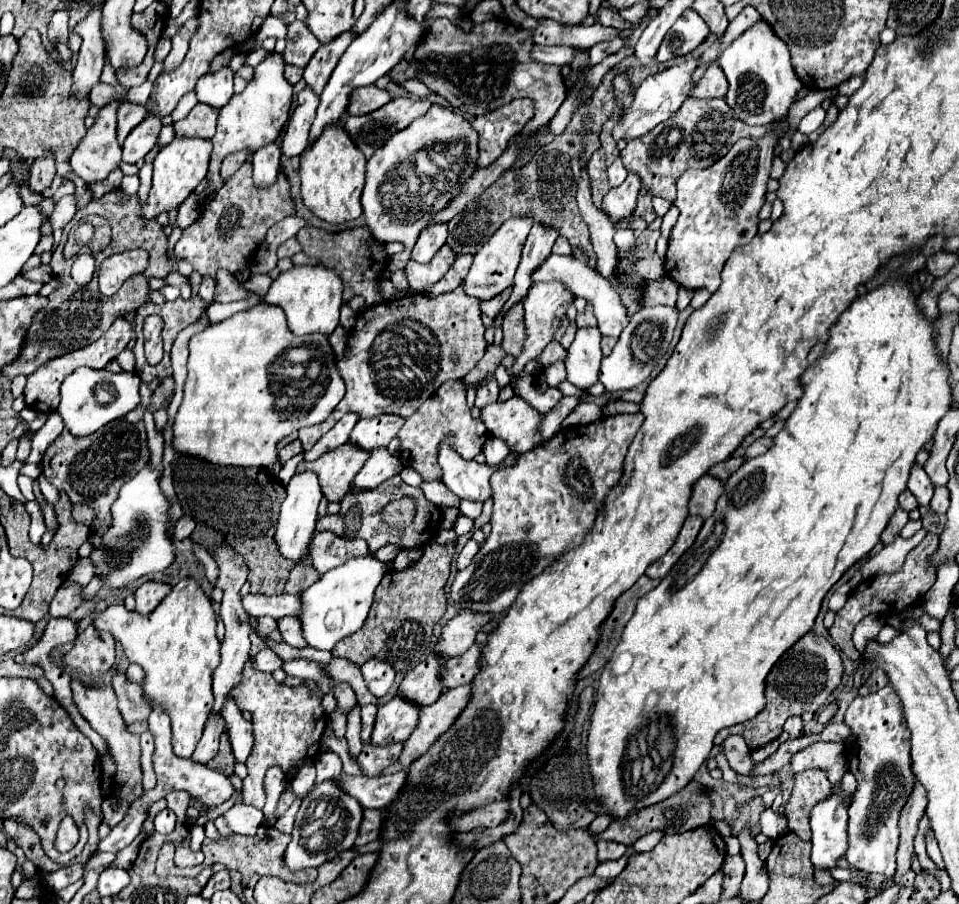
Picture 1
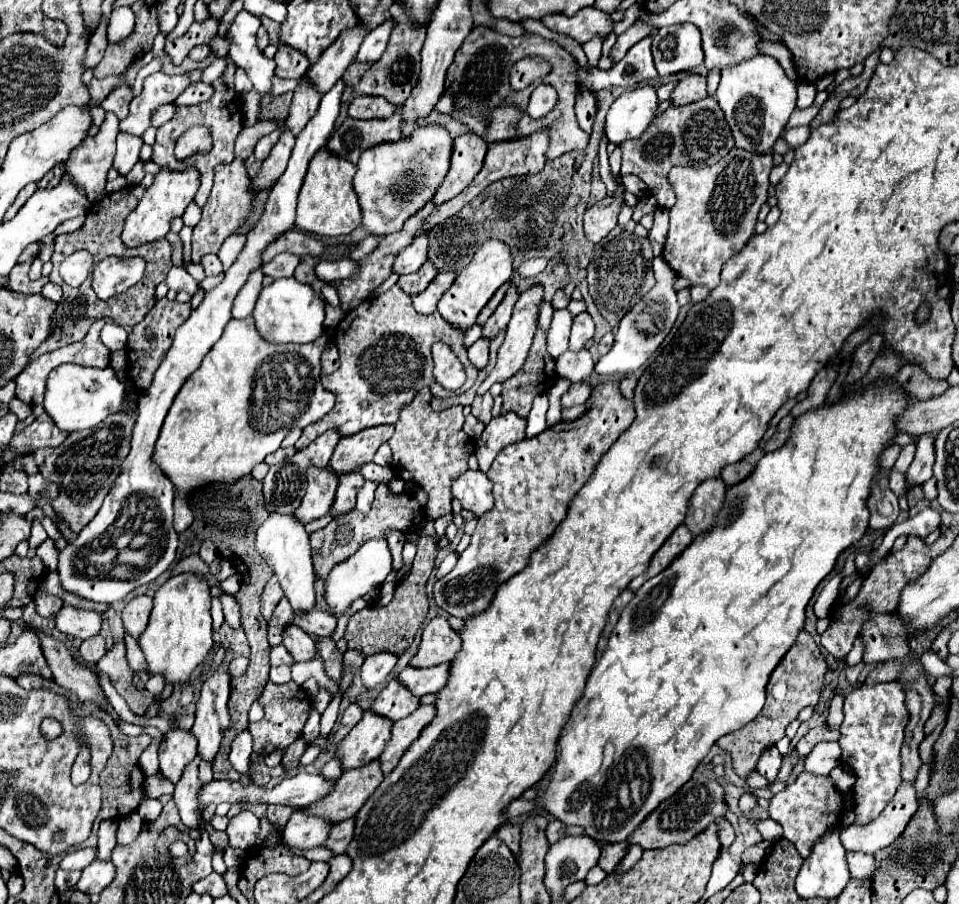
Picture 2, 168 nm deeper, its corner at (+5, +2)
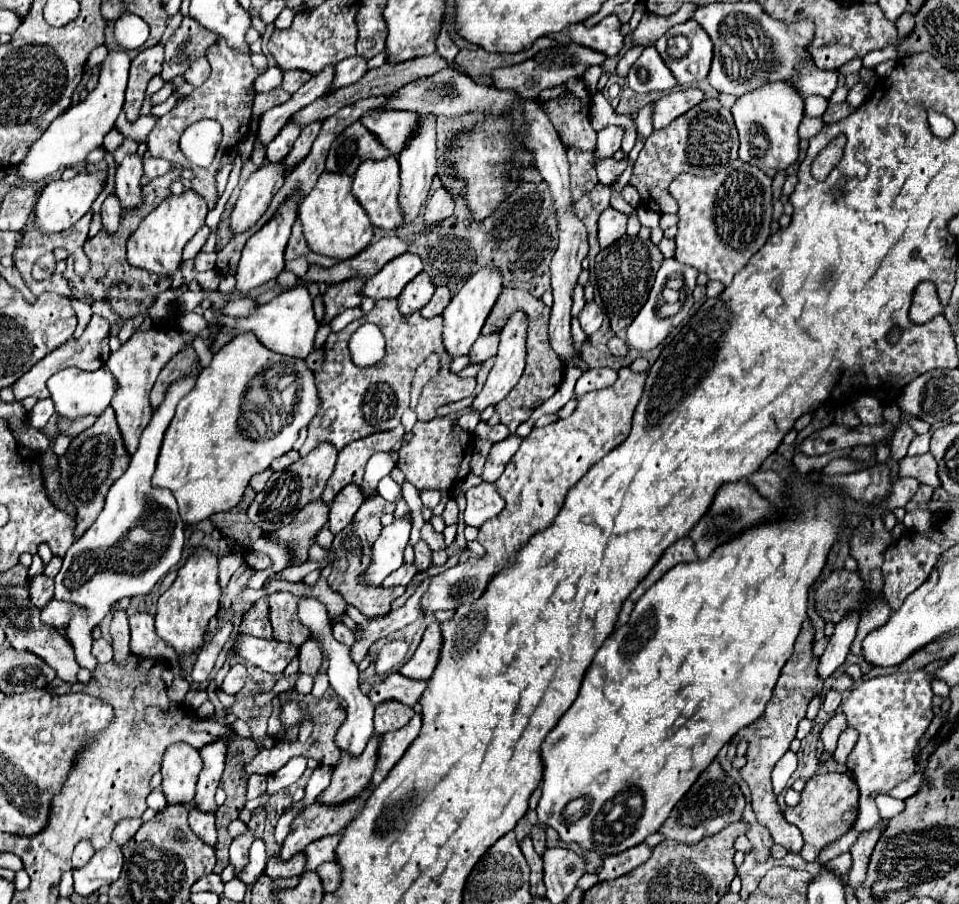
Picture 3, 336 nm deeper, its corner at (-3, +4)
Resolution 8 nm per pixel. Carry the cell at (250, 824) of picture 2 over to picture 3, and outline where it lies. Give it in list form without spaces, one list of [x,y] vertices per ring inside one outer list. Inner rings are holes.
[[[247,828],[243,834],[239,834],[237,838],[233,838],[233,844],[231,844],[231,864],[235,866],[235,876],[243,870],[243,866],[247,864],[247,854],[249,854],[249,848],[255,840],[255,830]]]

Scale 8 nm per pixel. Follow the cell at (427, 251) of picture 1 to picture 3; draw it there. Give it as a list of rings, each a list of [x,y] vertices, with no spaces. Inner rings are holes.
[[[405,252],[393,260],[389,260],[383,270],[379,270],[375,276],[369,278],[369,282],[363,286],[363,296],[371,296],[375,300],[379,298],[395,298],[401,294],[401,290],[423,270],[423,262],[417,254]]]

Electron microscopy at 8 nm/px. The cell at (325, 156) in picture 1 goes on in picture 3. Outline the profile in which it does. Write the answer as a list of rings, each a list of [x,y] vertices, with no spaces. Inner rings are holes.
[[[323,172],[299,206],[299,220],[303,222],[303,236],[307,238],[307,244],[313,250],[339,260],[359,254],[359,250],[369,246],[373,234],[373,224],[369,222],[365,208],[351,194],[351,184],[353,176],[349,174]]]

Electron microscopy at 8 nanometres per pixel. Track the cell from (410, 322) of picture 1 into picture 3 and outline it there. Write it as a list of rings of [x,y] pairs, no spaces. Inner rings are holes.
[[[397,298],[377,300],[373,310],[367,316],[353,320],[341,332],[331,332],[325,342],[325,348],[323,348],[325,350],[323,370],[315,372],[315,382],[317,382],[317,390],[323,398],[323,406],[319,408],[315,418],[311,420],[309,436],[307,436],[305,444],[301,446],[299,454],[301,456],[309,454],[309,450],[315,448],[319,442],[331,442],[337,450],[341,450],[349,442],[365,438],[373,432],[397,428],[401,424],[403,410],[409,408],[409,392],[411,392],[411,382],[413,382],[415,370],[431,353],[436,353],[439,356],[441,372],[437,378],[429,380],[427,386],[423,388],[423,392],[419,396],[417,418],[431,420],[437,414],[439,406],[445,406],[449,402],[457,402],[457,400],[473,394],[477,380],[475,378],[461,378],[459,374],[451,372],[450,366],[453,359],[443,346],[441,332],[443,332],[443,318],[441,316],[423,318],[419,310],[405,316],[399,312]],[[365,322],[373,322],[381,328],[385,342],[387,342],[387,352],[385,352],[383,360],[379,360],[377,364],[361,368],[351,360],[349,338]]]

